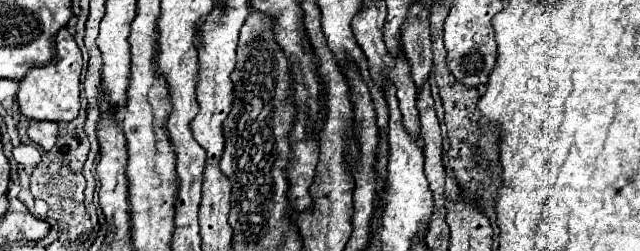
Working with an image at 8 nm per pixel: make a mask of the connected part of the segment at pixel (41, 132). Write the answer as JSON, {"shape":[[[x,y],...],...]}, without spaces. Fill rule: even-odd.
{"shape":[[[30,120],[28,138],[34,144],[42,146],[44,150],[50,150],[56,144],[56,134],[58,134],[58,126],[54,122],[36,122],[36,120]]]}

